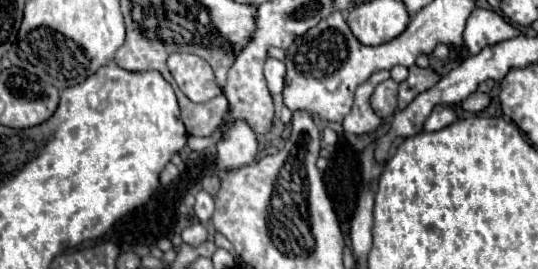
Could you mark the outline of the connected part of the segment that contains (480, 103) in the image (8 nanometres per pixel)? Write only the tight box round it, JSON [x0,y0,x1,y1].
[463,93,491,113]

